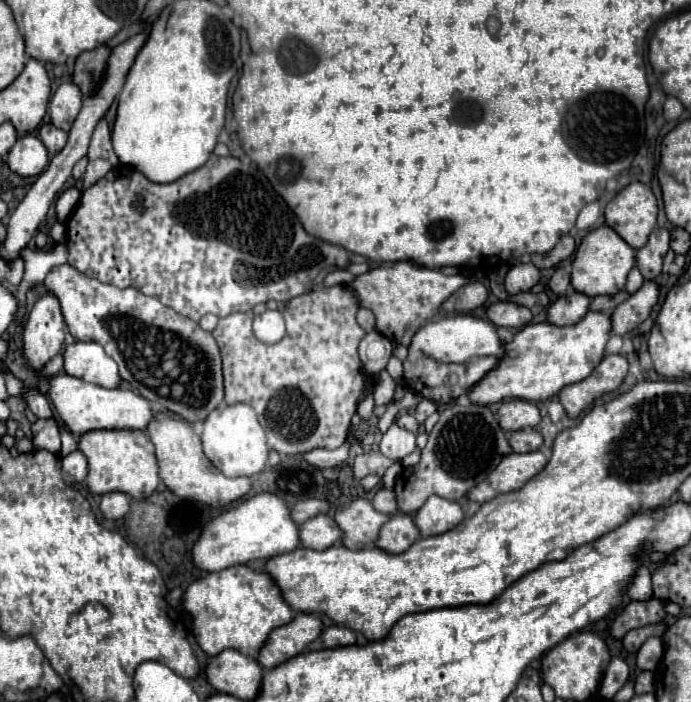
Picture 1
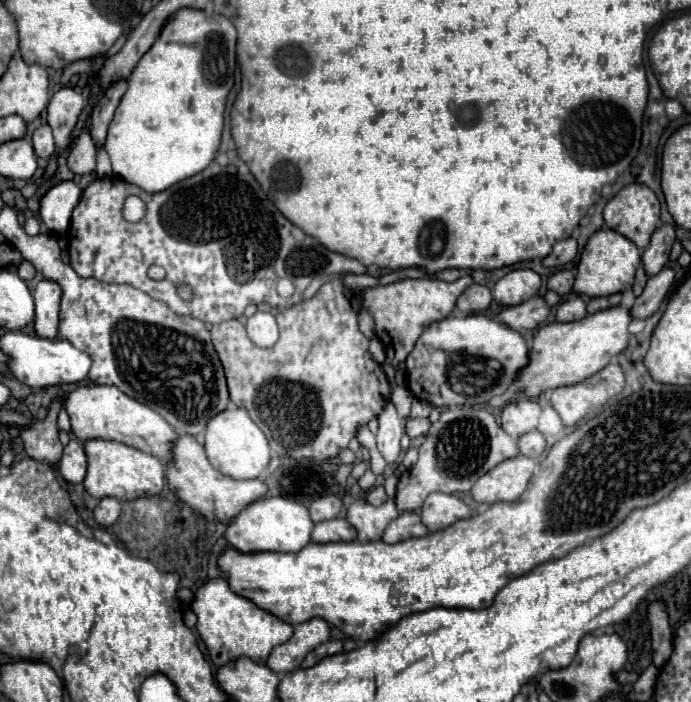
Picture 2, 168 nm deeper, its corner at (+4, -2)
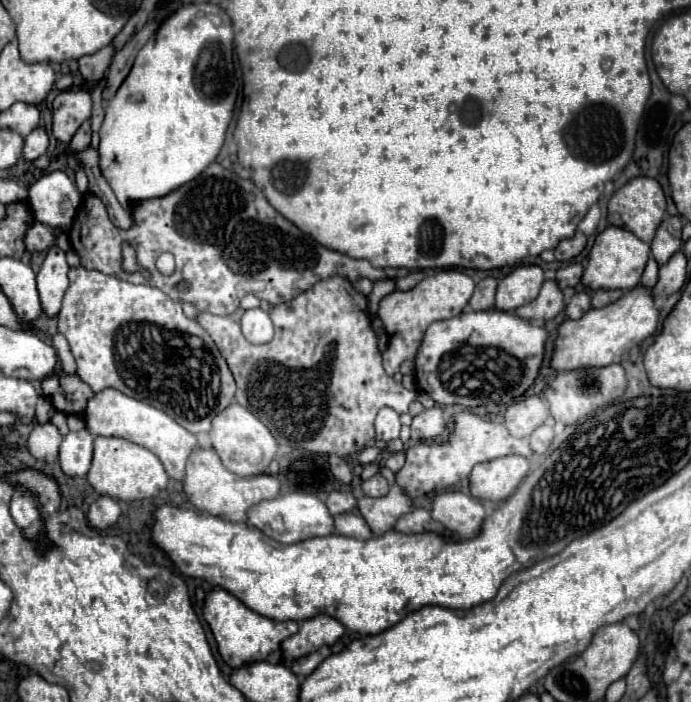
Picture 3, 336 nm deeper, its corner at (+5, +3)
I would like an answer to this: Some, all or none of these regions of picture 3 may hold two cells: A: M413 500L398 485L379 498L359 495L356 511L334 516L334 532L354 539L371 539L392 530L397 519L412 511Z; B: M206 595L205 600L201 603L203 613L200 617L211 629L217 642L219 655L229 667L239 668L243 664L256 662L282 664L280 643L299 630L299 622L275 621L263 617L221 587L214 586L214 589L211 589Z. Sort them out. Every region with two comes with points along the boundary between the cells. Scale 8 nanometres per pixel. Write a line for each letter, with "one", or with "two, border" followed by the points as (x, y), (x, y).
A: two, border (356, 510), (366, 523), (373, 535)
B: one

